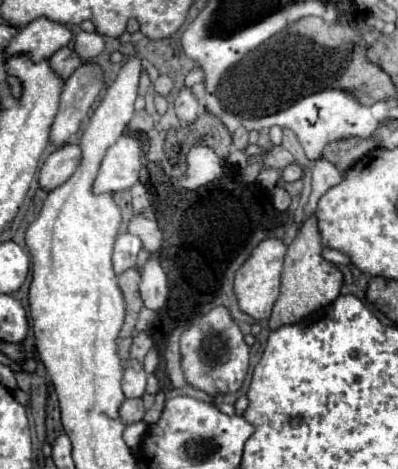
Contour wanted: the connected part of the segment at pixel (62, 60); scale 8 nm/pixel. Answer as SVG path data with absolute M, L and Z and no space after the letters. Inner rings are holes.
M62 47L58 49L58 53L54 53L54 57L50 57L50 65L60 77L68 79L70 73L74 73L82 65L82 59L78 57L78 53L74 53L74 49Z

